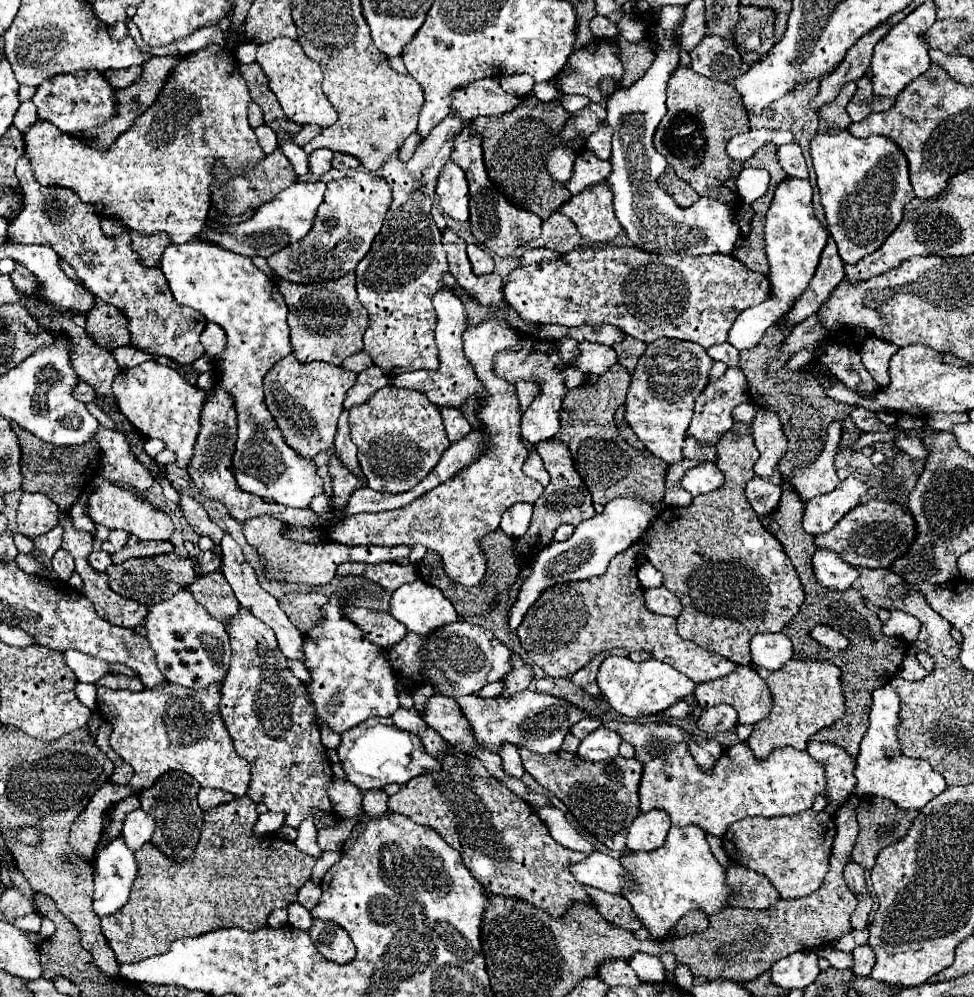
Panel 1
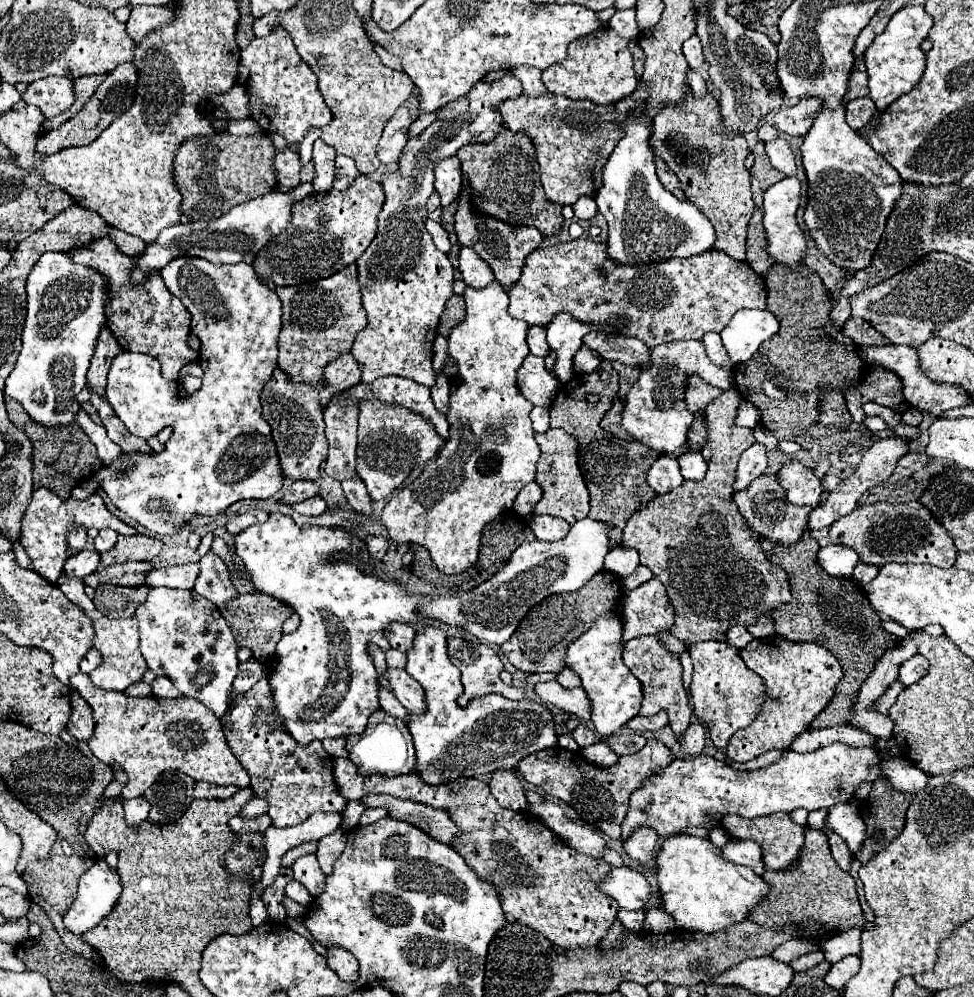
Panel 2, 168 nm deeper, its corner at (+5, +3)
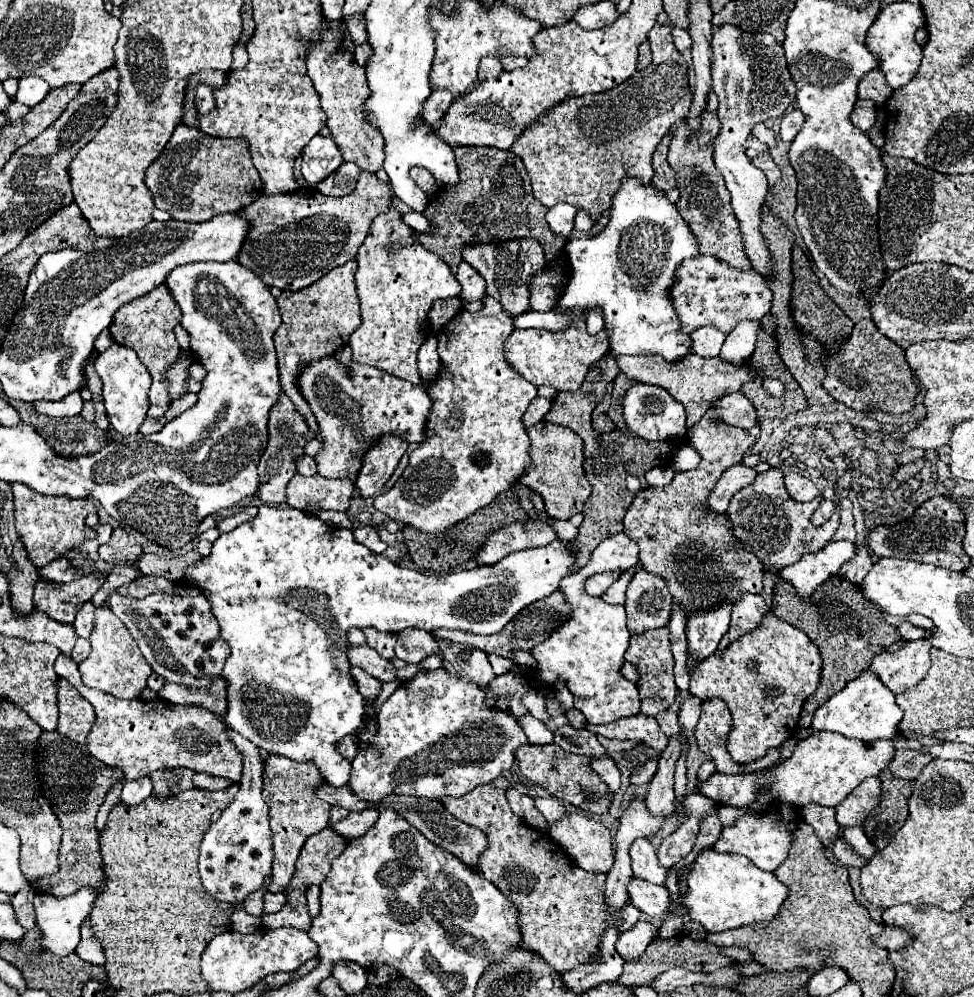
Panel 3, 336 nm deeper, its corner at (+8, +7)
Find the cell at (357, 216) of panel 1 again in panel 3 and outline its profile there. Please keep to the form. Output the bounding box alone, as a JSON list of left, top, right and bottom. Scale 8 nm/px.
[238,171,392,291]

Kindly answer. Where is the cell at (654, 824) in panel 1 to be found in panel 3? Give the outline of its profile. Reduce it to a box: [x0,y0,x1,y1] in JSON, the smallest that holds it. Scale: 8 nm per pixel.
[630,839,668,885]

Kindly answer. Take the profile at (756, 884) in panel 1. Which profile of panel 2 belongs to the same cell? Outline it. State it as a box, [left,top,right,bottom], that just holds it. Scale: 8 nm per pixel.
[749,825,867,941]

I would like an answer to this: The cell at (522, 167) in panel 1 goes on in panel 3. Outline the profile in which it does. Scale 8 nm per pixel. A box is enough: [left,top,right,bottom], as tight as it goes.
[414,147,566,271]

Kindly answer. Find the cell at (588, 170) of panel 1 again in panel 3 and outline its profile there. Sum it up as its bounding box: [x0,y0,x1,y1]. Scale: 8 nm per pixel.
[546,203,576,237]

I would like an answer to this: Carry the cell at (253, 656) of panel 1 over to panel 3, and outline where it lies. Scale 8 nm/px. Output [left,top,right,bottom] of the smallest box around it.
[264,753,330,893]

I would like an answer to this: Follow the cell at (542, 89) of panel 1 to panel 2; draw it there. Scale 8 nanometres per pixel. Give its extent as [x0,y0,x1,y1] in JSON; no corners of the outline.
[513,67,547,97]

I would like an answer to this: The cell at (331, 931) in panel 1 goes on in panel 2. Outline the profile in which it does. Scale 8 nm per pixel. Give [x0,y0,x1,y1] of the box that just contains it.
[327,949,359,981]

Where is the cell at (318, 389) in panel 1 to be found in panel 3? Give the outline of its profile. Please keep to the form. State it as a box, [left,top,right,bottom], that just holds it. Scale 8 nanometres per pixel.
[258,393,310,505]

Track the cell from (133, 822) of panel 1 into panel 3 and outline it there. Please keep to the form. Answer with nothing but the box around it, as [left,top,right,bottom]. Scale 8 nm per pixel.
[122,777,152,807]

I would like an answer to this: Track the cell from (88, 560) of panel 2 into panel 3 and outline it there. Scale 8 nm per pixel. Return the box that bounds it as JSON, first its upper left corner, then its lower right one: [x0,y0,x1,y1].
[40,557,78,583]

